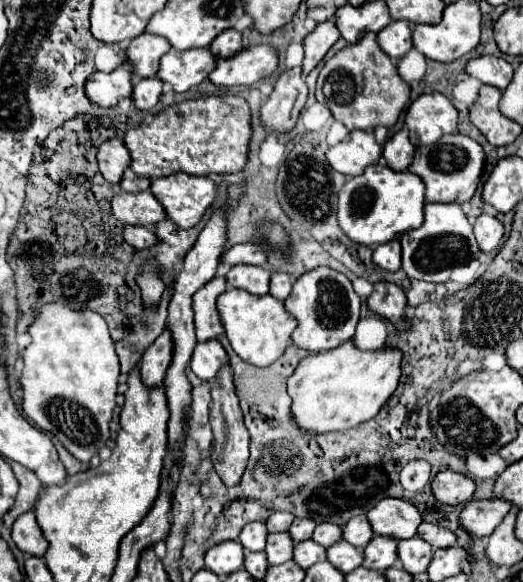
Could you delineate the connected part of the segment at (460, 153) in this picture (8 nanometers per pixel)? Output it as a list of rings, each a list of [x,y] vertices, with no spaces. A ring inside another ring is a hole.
[[[451,133],[445,135],[437,141],[433,147],[417,147],[413,163],[409,165],[409,171],[419,175],[427,187],[425,199],[431,203],[465,203],[473,197],[481,173],[483,173],[483,163],[485,163],[485,153],[483,147],[469,139],[467,135],[461,133]]]

